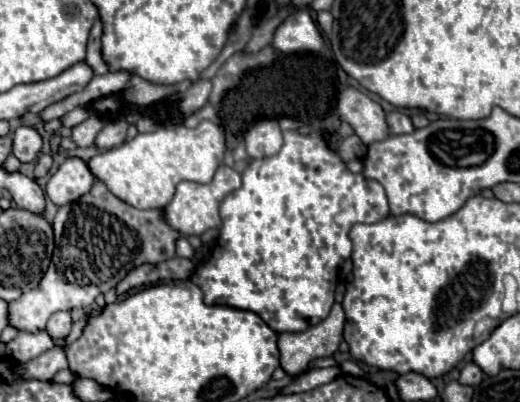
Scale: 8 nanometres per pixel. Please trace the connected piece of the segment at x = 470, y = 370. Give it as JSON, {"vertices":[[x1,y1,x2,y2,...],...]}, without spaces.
{"vertices":[[468,362,468,364,460,370,458,382,464,384,464,386,478,386,478,384,482,382,482,370,480,370,476,364]]}

